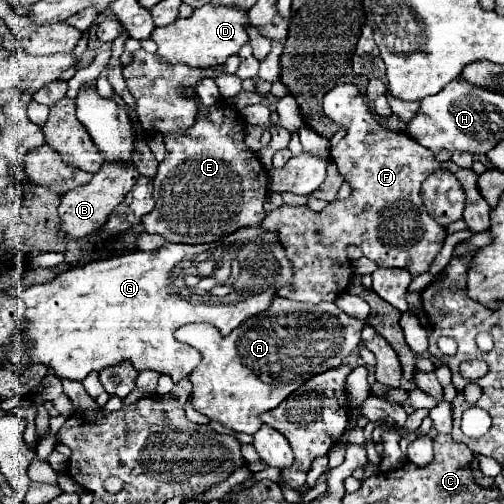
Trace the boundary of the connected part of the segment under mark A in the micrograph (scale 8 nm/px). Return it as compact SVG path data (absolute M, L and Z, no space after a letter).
M275 296L267 310L247 318L245 322L241 322L239 328L235 328L235 332L227 336L221 336L221 332L211 324L187 324L178 328L174 336L201 352L201 364L191 374L193 384L191 404L195 406L195 410L211 420L221 422L223 426L235 432L255 434L261 428L259 414L277 408L289 394L293 394L309 378L341 366L341 362L359 346L363 326L365 326L363 320L355 320L343 314L333 302L303 304L297 300Z

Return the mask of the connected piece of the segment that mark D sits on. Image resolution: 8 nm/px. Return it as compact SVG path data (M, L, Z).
M205 4L203 8L197 8L191 18L179 18L171 26L155 28L151 38L159 46L159 56L167 60L169 64L187 64L193 68L213 68L219 64L225 64L229 56L239 54L241 46L247 44L247 26L249 16L247 10L241 10L237 6L215 6Z

